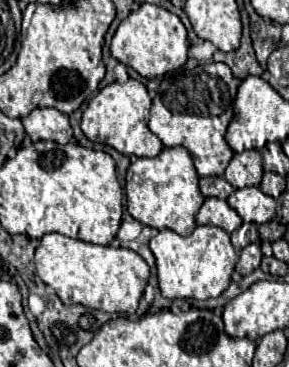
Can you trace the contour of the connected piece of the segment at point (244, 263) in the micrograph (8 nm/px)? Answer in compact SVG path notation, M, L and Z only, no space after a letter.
M251 243L247 245L241 255L239 255L239 261L237 261L237 273L241 277L249 275L251 271L255 271L259 265L261 265L261 259L263 259L263 253L261 253L261 247L257 243Z

